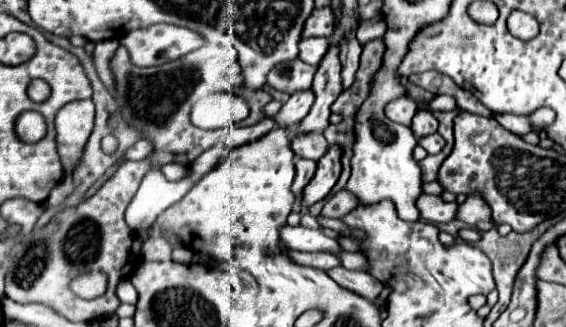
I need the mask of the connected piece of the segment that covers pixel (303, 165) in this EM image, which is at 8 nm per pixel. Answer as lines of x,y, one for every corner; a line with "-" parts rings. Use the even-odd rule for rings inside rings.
296,158
294,166
296,166
296,178
294,178
292,190
294,190
294,196
300,200
302,192
304,192
304,186
312,180
312,176
316,172
316,162
304,160
304,158

